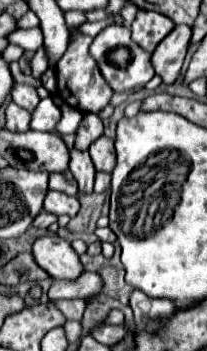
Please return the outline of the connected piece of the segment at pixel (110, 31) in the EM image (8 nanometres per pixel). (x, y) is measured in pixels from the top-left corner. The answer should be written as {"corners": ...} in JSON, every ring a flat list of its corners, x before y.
{"corners":[[119,24,107,26,103,32,99,32,93,38,91,56,95,58,105,82,111,86,113,92,133,92,133,94,141,92,145,84,155,76,153,66,151,66,151,54,131,40,129,28,123,28]]}

